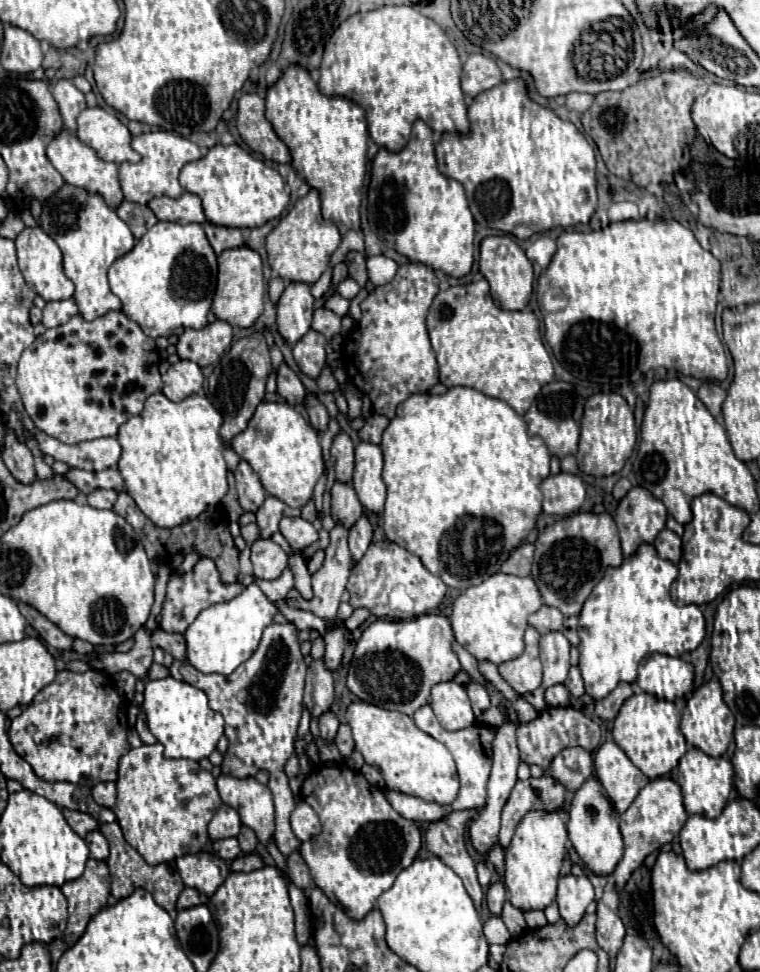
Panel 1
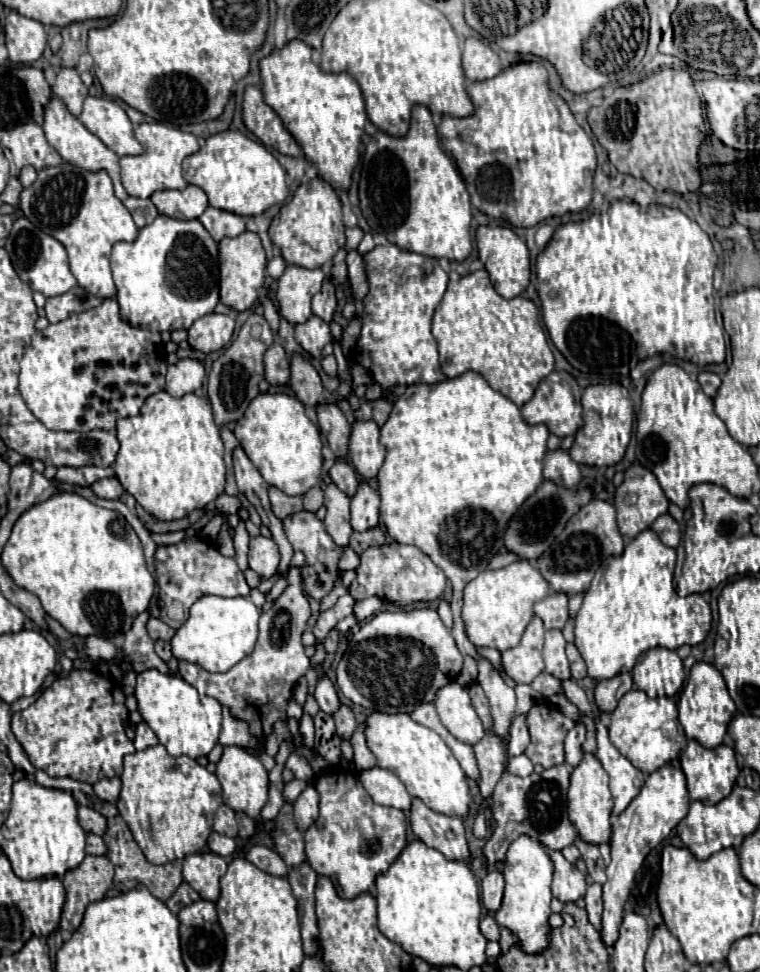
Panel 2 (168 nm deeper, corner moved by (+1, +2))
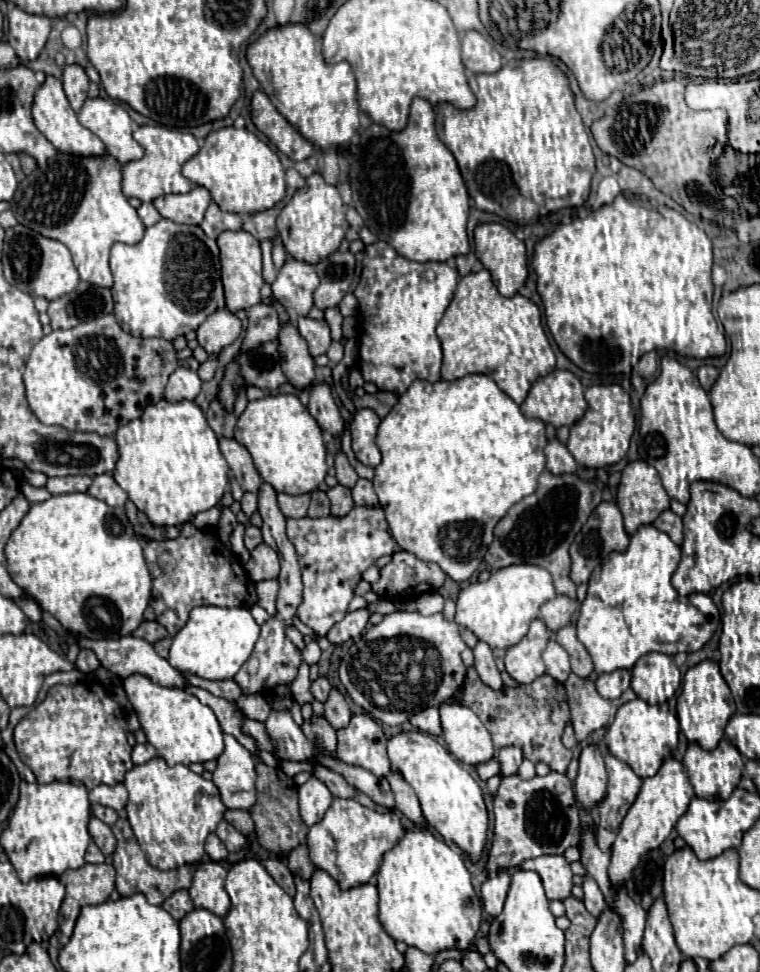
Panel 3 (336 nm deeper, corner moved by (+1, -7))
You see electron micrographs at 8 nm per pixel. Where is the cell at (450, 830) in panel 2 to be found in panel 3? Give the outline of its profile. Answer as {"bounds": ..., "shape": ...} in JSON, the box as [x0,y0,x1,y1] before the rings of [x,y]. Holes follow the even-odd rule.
{"bounds":[388,772,426,830],"shape":[[[390,772],[388,776],[388,782],[390,782],[390,788],[394,792],[394,798],[396,798],[396,808],[412,822],[414,828],[420,828],[420,830],[426,830],[426,818],[422,814],[422,808],[418,804],[418,798],[414,794],[414,790],[404,782],[404,778],[396,772]]]}

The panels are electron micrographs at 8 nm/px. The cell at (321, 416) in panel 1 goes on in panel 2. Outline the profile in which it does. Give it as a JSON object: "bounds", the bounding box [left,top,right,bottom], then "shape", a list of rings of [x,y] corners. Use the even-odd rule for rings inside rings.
{"bounds":[290,353,324,407],"shape":[[[294,353],[290,357],[290,387],[306,407],[316,407],[324,401],[320,375],[302,353]]]}

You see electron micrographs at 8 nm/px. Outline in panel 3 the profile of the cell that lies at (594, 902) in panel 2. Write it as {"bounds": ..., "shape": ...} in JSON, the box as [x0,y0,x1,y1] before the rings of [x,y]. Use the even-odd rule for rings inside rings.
{"bounds":[582,876,606,918],"shape":[[[584,876],[584,886],[582,886],[582,890],[584,890],[584,906],[586,906],[586,910],[588,910],[594,918],[598,918],[598,916],[602,914],[602,910],[606,908],[606,900],[604,900],[604,896],[602,896],[602,890],[598,888],[598,884],[594,882],[592,876]]]}

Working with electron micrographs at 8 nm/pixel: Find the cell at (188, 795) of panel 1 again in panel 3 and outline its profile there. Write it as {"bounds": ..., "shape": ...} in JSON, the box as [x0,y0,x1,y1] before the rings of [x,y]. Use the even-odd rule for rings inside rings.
{"bounds":[124,758,226,870],"shape":[[[154,758],[126,772],[124,786],[128,788],[126,818],[150,866],[172,870],[202,860],[206,836],[216,830],[226,812],[214,782],[204,780],[184,764],[166,766],[162,758]]]}

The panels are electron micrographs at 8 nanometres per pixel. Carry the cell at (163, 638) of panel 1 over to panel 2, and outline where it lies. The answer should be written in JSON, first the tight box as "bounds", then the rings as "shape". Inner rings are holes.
{"bounds":[146,617,174,641],"shape":[[[150,617],[150,621],[146,623],[146,629],[148,629],[148,635],[150,635],[150,639],[164,639],[164,641],[170,641],[172,637],[174,637],[174,629],[172,627],[168,627],[164,621],[160,621],[160,619],[156,619],[156,617]]]}

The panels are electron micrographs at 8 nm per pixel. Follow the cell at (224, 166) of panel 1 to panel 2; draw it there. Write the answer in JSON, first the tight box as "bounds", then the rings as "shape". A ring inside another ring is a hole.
{"bounds":[182,129,288,215],"shape":[[[234,129],[208,137],[198,153],[184,159],[182,169],[190,185],[198,185],[206,191],[212,207],[234,211],[236,215],[260,215],[288,195],[286,171],[278,159],[262,143]]]}

